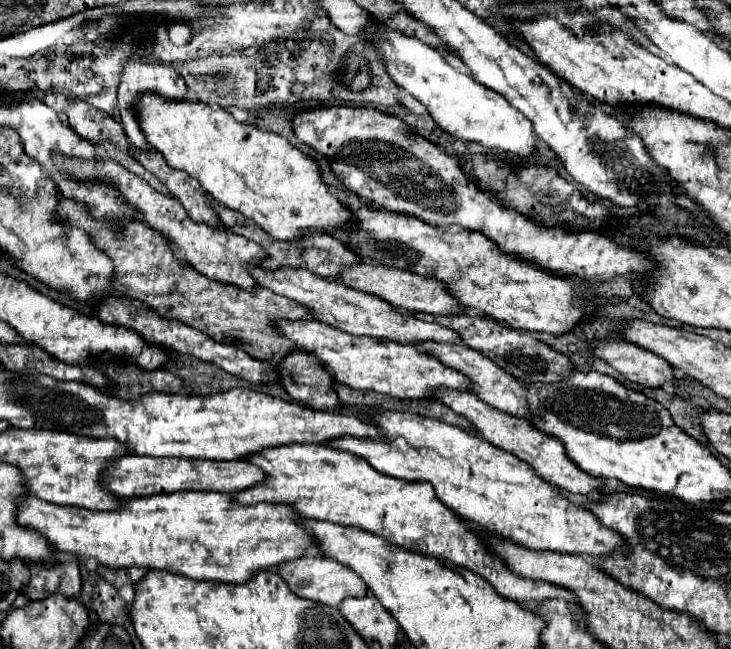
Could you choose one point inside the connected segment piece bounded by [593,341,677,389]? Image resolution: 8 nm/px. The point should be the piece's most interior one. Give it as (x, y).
(640, 366)

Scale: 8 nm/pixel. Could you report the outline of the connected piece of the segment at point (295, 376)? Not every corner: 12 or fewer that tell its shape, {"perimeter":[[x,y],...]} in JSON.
{"perimeter":[[309,353],[281,365],[287,393],[319,411],[339,411],[335,377]]}

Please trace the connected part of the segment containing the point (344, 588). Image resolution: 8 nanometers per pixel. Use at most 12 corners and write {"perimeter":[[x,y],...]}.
{"perimeter":[[309,551],[279,575],[303,599],[339,607],[365,597],[351,567]]}

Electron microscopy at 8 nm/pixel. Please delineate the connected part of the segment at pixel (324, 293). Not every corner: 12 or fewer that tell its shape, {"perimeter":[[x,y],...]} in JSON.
{"perimeter":[[307,269],[265,271],[255,281],[313,309],[315,319],[403,345],[459,343],[365,291]]}

